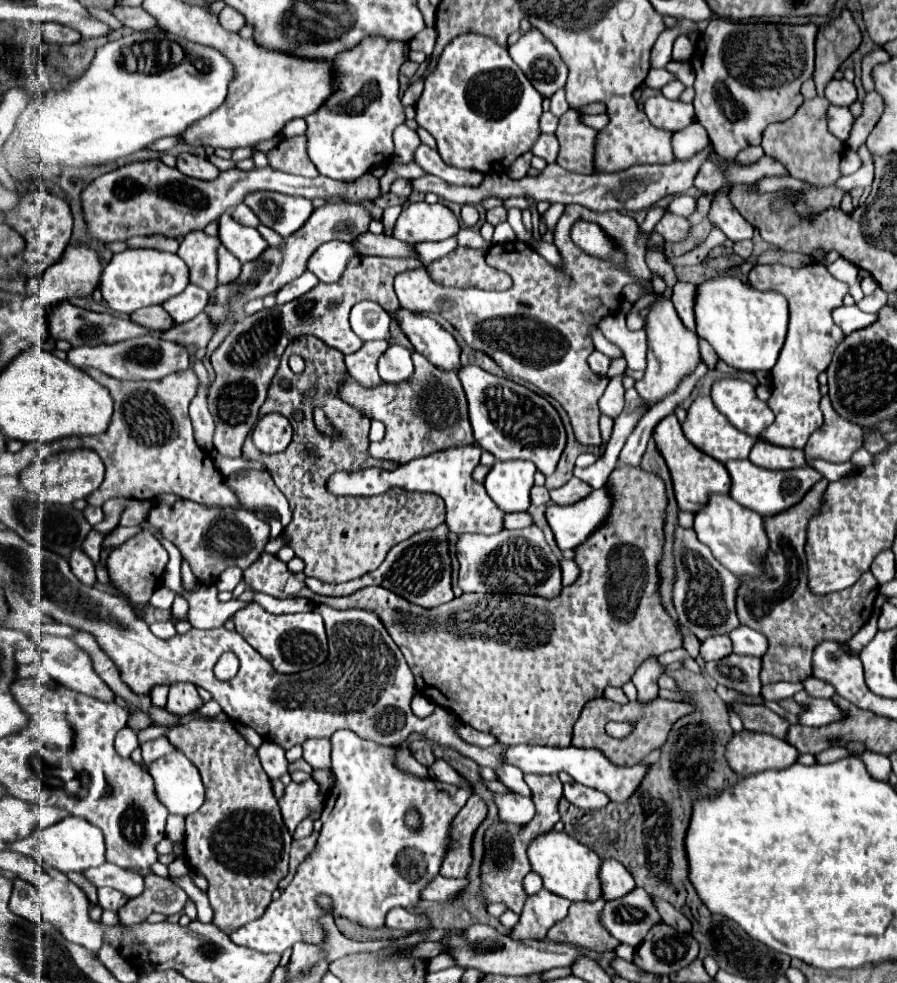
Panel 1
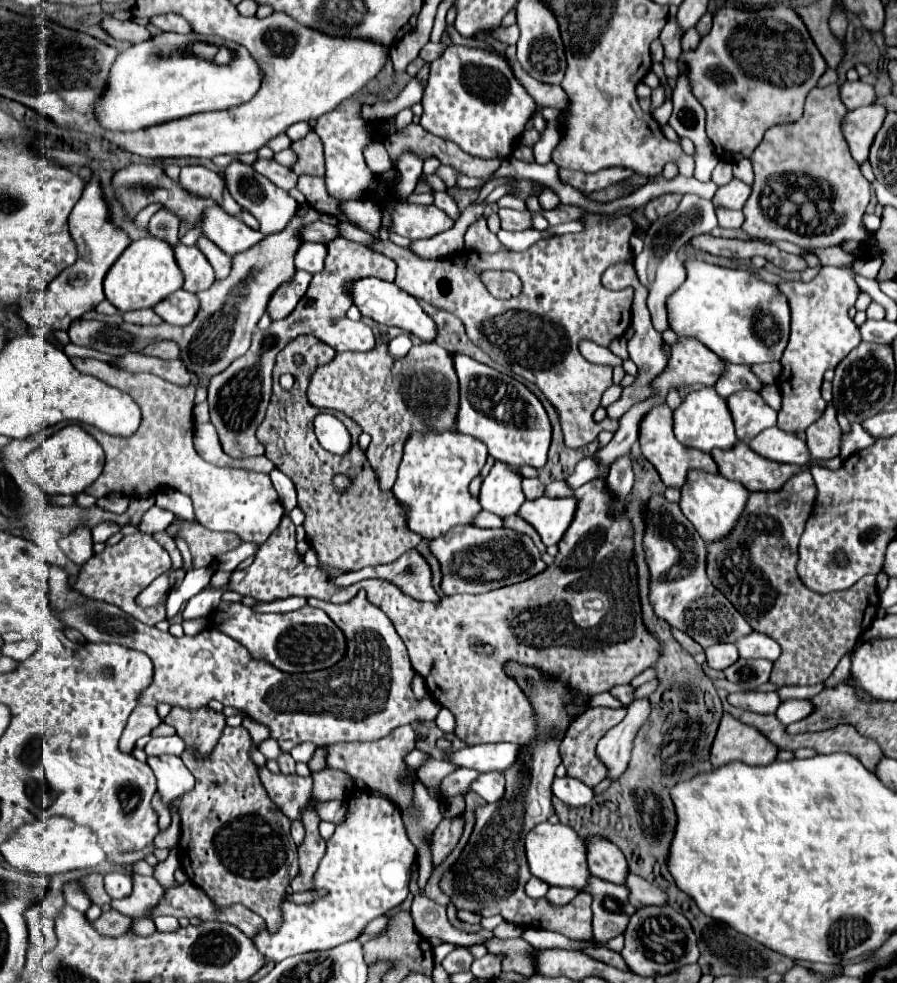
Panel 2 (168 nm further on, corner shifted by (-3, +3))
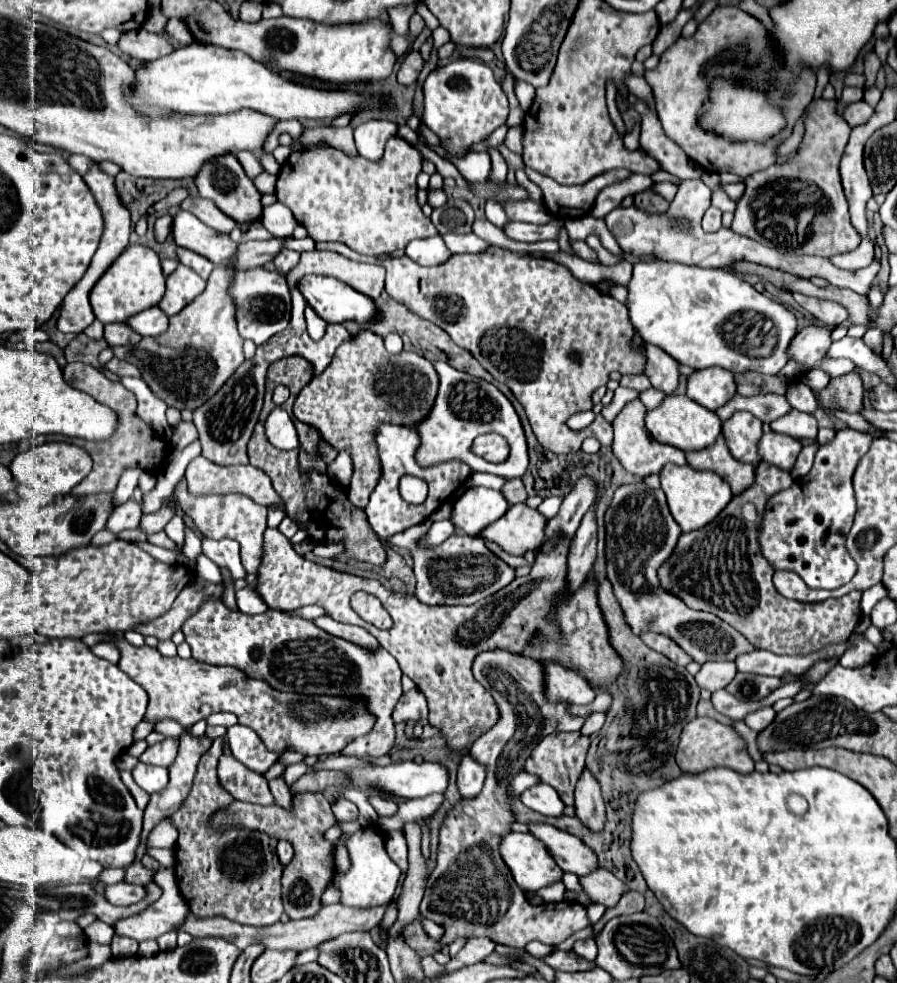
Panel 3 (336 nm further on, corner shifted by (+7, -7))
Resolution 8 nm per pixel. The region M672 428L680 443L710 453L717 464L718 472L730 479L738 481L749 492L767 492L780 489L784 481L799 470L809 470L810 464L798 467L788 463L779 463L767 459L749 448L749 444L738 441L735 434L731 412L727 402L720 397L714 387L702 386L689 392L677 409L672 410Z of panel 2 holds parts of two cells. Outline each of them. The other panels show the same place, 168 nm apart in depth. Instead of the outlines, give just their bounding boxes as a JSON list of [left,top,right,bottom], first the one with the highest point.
[[672,386,738,453],[710,441,810,492]]

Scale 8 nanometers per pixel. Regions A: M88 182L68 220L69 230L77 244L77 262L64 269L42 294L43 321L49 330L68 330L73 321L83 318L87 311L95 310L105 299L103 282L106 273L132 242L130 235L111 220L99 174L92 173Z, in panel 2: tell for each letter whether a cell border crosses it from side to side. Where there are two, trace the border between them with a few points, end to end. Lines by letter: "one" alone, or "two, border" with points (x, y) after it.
A: one

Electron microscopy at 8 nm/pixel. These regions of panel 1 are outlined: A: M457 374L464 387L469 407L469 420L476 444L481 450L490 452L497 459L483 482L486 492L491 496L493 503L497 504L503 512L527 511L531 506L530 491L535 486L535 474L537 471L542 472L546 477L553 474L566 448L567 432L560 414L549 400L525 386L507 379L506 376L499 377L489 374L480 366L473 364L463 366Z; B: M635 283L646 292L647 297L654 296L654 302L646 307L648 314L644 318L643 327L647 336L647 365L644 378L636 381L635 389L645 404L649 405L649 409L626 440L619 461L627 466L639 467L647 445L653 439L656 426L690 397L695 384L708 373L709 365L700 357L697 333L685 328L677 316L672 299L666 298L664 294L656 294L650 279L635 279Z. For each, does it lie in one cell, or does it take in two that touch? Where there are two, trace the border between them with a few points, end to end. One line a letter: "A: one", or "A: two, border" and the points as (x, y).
A: two, border (497, 461), (516, 458), (527, 459), (537, 470)
B: two, border (701, 359), (691, 372), (671, 391), (649, 406)

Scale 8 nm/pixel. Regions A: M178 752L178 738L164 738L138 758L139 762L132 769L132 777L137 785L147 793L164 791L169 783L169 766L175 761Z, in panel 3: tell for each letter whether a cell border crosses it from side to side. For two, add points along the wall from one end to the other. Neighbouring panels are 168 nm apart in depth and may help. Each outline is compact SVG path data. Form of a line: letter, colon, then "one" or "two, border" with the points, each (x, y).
A: two, border (139, 762), (153, 764), (167, 768)

